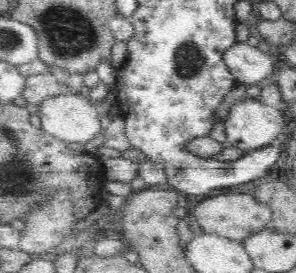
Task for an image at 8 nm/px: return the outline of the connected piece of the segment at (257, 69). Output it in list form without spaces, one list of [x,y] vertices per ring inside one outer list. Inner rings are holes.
[[[236,42],[223,53],[223,62],[239,84],[247,87],[262,85],[276,72],[275,57],[250,46],[247,42]]]

